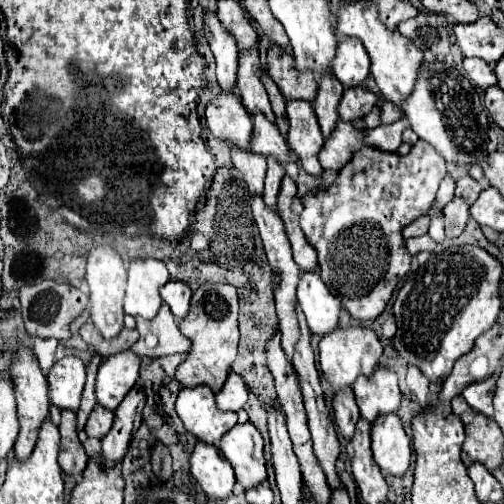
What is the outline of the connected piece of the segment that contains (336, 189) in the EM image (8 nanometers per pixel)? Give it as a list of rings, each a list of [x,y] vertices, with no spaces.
[[[421,139],[405,157],[365,147],[355,153],[351,163],[339,171],[337,181],[329,187],[327,193],[311,193],[303,197],[305,209],[301,213],[301,229],[309,245],[313,245],[317,251],[321,279],[353,319],[371,321],[383,313],[387,301],[393,295],[393,289],[397,287],[399,279],[407,275],[411,263],[411,255],[405,249],[401,231],[429,211],[445,175],[447,165],[443,157]]]

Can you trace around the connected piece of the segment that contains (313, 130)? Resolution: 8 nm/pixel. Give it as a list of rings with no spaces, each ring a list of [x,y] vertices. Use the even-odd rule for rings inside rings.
[[[289,101],[287,119],[289,119],[289,133],[287,133],[289,149],[295,151],[307,175],[321,177],[323,167],[319,165],[319,151],[325,141],[319,131],[313,105],[305,101]]]

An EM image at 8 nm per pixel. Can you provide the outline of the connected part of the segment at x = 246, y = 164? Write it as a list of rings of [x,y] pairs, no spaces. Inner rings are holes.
[[[231,149],[231,159],[235,169],[243,175],[247,187],[249,187],[249,195],[251,197],[261,197],[263,195],[263,181],[265,181],[265,169],[267,169],[267,161],[265,157],[259,157],[251,151],[241,151],[241,149]]]

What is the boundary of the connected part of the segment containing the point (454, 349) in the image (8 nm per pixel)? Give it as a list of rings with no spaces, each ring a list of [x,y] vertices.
[[[447,247],[441,253],[433,253],[425,265],[405,277],[393,303],[397,319],[395,351],[429,381],[445,379],[453,363],[473,349],[475,339],[495,325],[501,311],[499,279],[501,263],[479,247]]]

